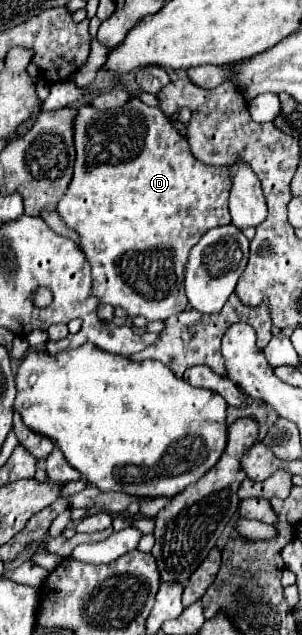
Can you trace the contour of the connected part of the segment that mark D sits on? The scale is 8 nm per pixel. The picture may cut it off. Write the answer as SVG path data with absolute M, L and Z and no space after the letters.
M131 98L125 106L121 106L117 110L95 110L93 106L81 106L79 116L75 120L75 148L77 148L75 174L73 174L69 192L57 204L57 214L65 220L65 224L69 224L69 228L77 230L81 236L81 248L83 248L89 264L93 266L93 296L99 298L99 302L103 302L103 304L121 306L127 312L127 316L131 316L131 318L143 316L147 322L165 320L177 312L183 312L187 308L187 296L185 296L185 288L183 288L183 272L185 272L185 262L187 262L189 250L197 244L201 234L205 234L207 230L211 230L215 226L223 226L223 224L231 222L231 214L227 208L231 182L229 182L227 170L223 166L201 164L193 156L193 152L187 144L187 138L181 136L179 130L175 130L171 126L169 118L161 112L161 108L151 108L151 106L143 104L139 98Z

